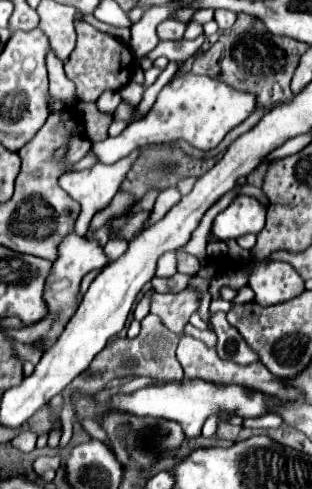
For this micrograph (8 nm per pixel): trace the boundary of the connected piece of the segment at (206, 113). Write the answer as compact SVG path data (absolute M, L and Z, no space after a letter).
M184 74L178 80L174 78L160 94L152 110L138 122L132 122L118 134L116 138L106 138L102 142L92 142L90 152L98 158L102 164L114 164L122 158L126 158L130 152L134 152L140 146L146 144L160 144L170 140L186 140L194 148L208 152L216 148L224 136L236 128L240 122L244 122L256 106L256 96L232 90L230 86L210 80L206 76L196 74Z

